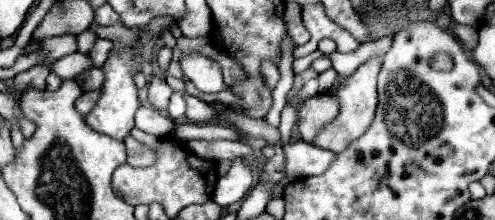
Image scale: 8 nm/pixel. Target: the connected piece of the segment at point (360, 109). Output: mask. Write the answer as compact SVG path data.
M372 56L368 62L364 62L350 78L342 78L338 76L338 80L334 82L334 86L330 88L330 92L340 100L340 114L334 118L334 122L326 124L318 138L314 140L316 146L332 150L332 152L342 152L350 142L354 142L358 136L362 136L366 132L366 128L372 124L374 114L376 114L376 106L378 106L378 92L376 92L376 76L380 72L380 64L382 58Z

